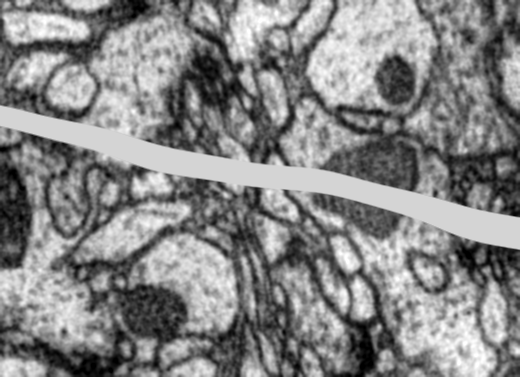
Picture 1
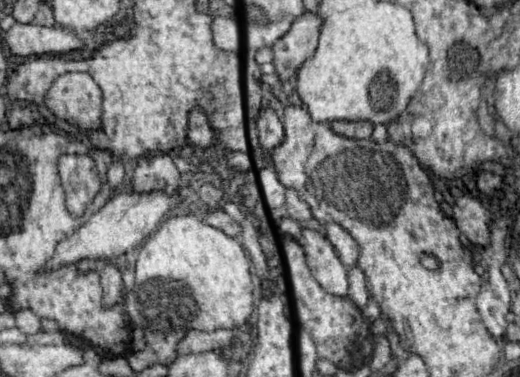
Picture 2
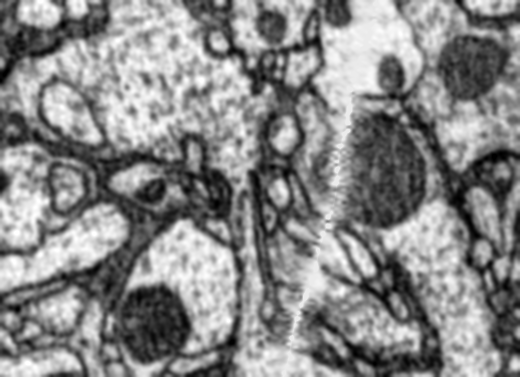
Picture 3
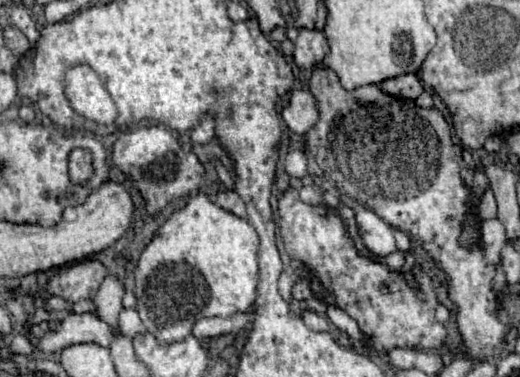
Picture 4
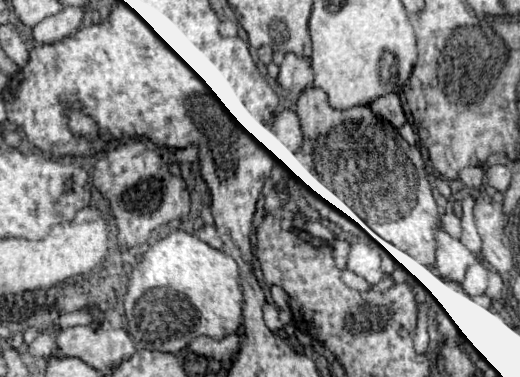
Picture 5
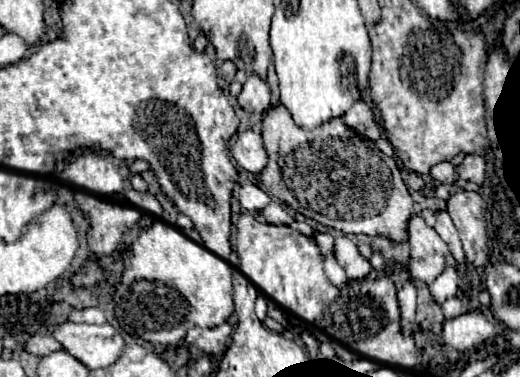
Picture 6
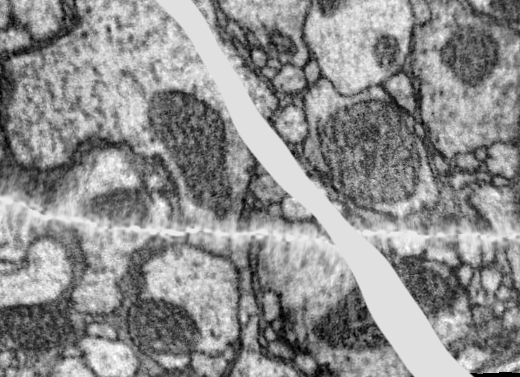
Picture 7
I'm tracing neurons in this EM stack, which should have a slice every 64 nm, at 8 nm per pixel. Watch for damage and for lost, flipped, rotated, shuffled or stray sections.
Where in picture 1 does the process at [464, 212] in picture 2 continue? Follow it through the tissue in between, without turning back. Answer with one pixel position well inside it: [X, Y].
[479, 196]

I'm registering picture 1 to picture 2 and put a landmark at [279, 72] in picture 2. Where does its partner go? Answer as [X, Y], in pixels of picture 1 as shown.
[290, 57]

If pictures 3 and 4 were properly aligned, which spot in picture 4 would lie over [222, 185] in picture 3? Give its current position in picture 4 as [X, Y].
[236, 156]

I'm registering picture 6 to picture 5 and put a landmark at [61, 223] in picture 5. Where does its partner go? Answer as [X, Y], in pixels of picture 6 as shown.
[37, 221]

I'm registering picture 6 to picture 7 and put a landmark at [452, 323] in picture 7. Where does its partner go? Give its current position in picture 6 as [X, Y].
[401, 344]

